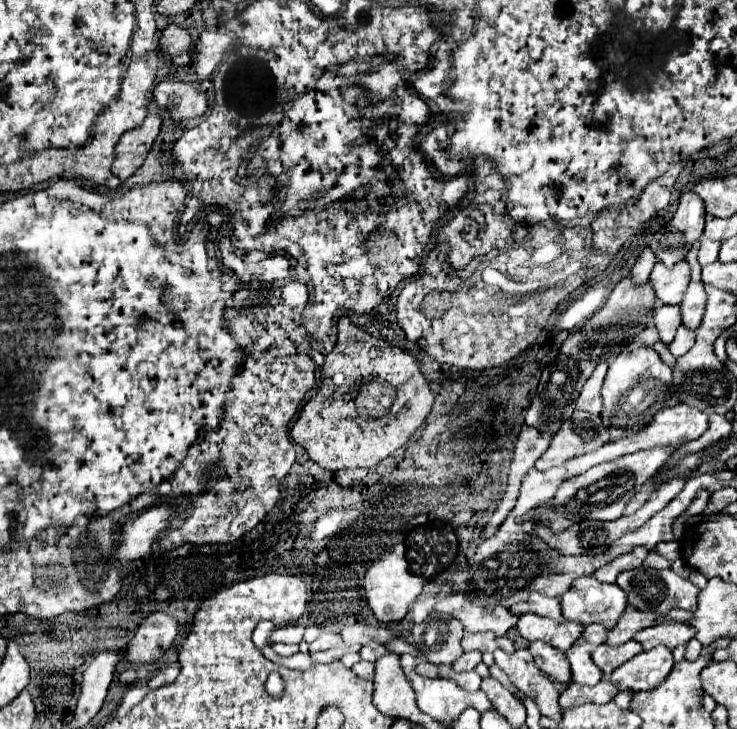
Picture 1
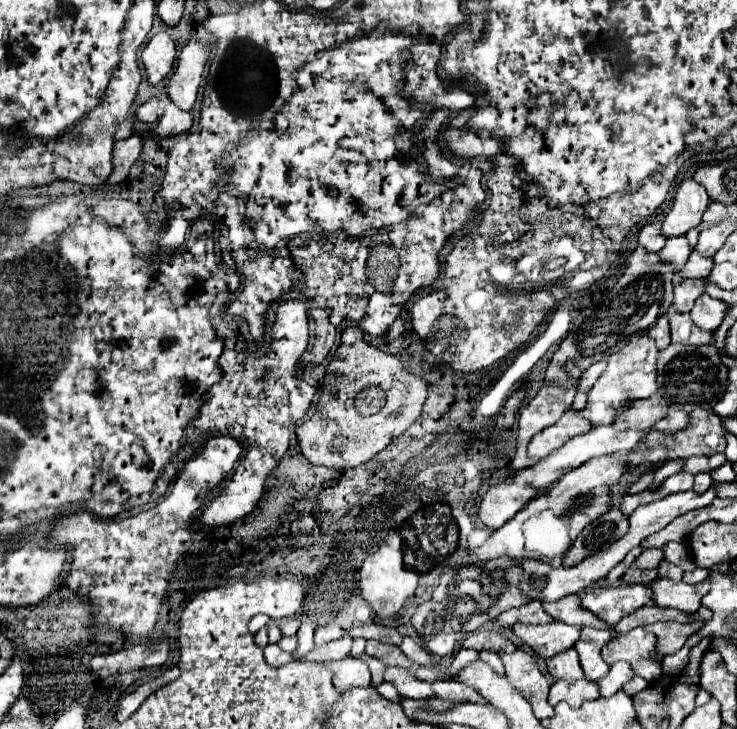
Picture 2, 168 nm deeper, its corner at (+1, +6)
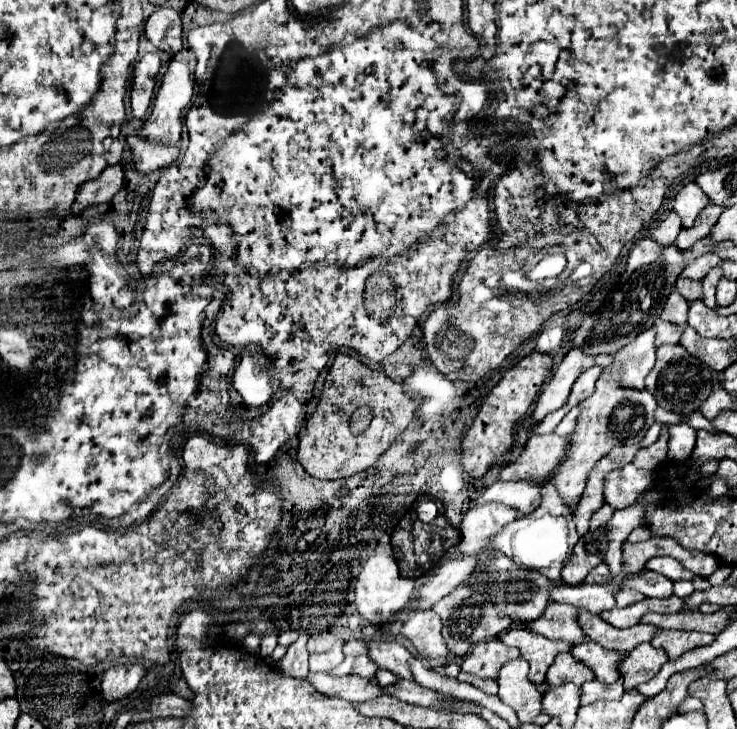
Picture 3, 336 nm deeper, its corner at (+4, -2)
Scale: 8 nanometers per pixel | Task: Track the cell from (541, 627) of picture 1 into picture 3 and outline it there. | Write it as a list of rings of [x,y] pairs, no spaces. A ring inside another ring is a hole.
[[[517,628],[517,630],[509,630],[507,634],[501,636],[501,640],[507,646],[515,646],[521,650],[521,656],[531,664],[529,670],[529,678],[535,684],[545,682],[545,674],[547,668],[553,664],[555,656],[559,652],[569,652],[573,646],[561,640],[549,640],[545,636],[539,636],[535,632],[529,632],[527,628]]]

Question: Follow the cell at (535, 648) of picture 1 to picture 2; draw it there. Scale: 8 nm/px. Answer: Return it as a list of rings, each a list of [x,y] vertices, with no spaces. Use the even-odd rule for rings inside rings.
[[[574,648],[550,658],[546,662],[548,666],[548,672],[554,676],[554,678],[564,678],[564,680],[578,680],[584,676],[582,672],[582,666],[578,662],[578,652]]]

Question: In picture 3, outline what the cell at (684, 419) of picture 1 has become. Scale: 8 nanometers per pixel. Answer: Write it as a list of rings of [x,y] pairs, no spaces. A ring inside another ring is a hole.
[[[497,480],[495,484],[483,490],[483,494],[475,500],[475,506],[485,504],[485,502],[501,502],[501,504],[513,506],[515,510],[523,514],[529,514],[541,504],[541,488],[543,488],[543,480],[541,482],[537,480],[517,480],[517,482]]]

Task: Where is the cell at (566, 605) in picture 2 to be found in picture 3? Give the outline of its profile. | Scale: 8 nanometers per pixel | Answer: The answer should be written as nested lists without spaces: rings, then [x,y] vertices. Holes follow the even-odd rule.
[[[579,608],[577,622],[587,638],[591,638],[593,642],[601,644],[607,650],[617,650],[617,652],[627,652],[639,646],[641,642],[651,642],[651,638],[657,632],[657,628],[649,624],[637,624],[637,626],[619,630],[583,608]]]

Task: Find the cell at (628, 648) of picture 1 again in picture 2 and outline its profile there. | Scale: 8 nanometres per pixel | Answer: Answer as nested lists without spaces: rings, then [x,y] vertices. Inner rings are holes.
[[[634,628],[626,634],[616,634],[602,648],[602,658],[608,664],[624,660],[638,676],[646,678],[648,682],[656,682],[662,674],[662,666],[650,658],[650,654],[656,652],[656,642],[658,640],[654,634],[646,632],[644,628]]]

